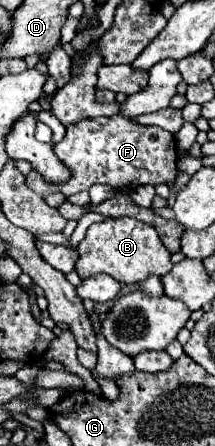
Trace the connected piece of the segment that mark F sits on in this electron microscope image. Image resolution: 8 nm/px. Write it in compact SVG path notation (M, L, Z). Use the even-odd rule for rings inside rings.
M116 115L116 117L96 117L96 119L84 119L76 125L70 125L66 129L66 137L54 145L54 153L56 157L70 169L70 179L66 183L54 185L54 183L46 183L43 177L36 171L32 170L26 176L26 185L38 193L42 199L46 199L50 193L64 193L66 197L80 193L80 191L88 191L92 185L102 183L102 185L112 185L114 189L134 189L138 185L160 185L160 183L172 183L178 175L176 169L176 159L178 159L178 151L176 151L176 139L172 133L164 131L162 127L156 125L140 125L134 123L128 117Z

